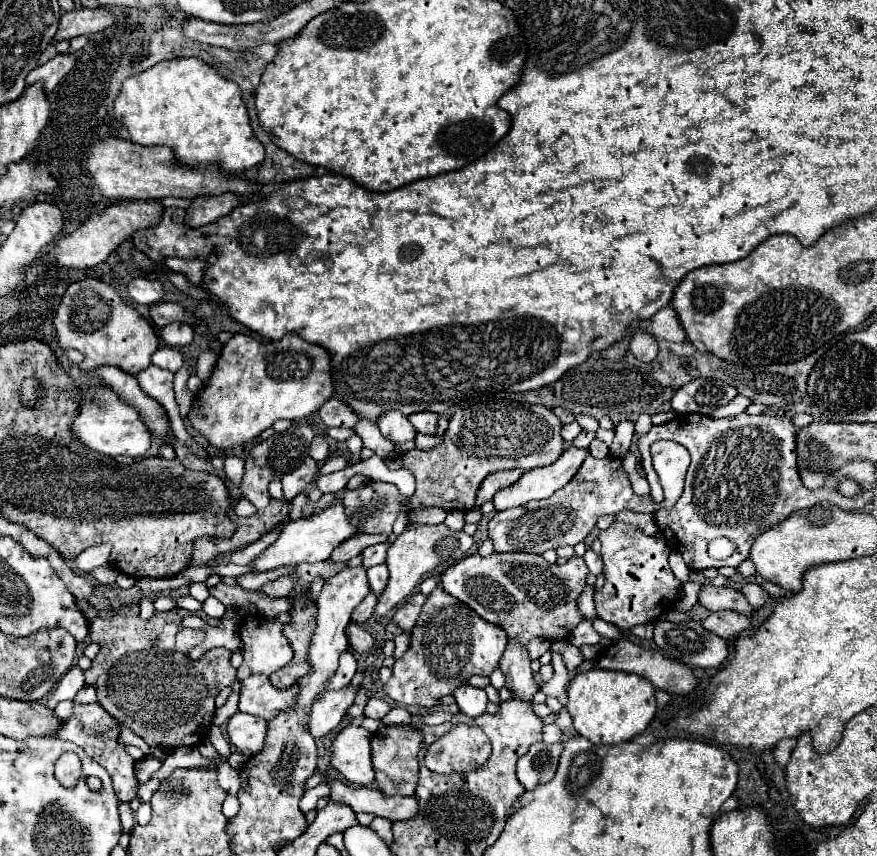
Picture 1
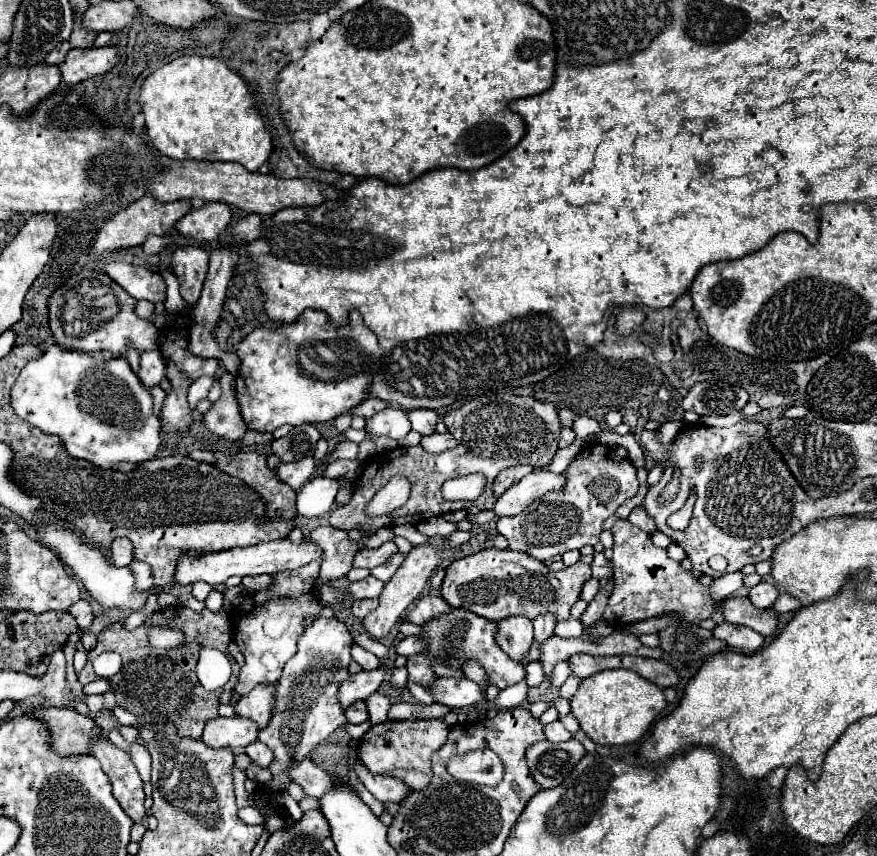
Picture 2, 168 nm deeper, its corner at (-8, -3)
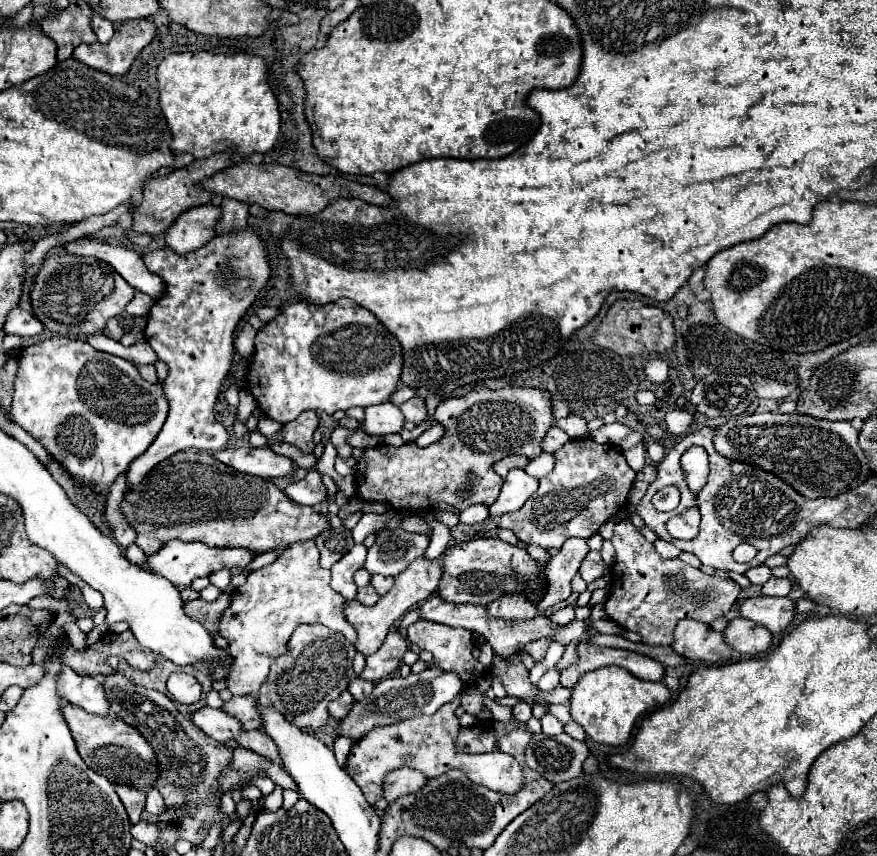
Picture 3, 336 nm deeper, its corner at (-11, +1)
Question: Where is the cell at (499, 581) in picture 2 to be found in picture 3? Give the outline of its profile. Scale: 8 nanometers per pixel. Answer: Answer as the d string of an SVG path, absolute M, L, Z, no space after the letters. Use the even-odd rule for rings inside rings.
M472 539L460 545L450 545L442 553L442 577L438 595L448 603L490 605L494 599L510 591L524 593L532 603L538 603L544 593L544 579L538 575L536 561L526 553L524 545L510 545L500 539Z

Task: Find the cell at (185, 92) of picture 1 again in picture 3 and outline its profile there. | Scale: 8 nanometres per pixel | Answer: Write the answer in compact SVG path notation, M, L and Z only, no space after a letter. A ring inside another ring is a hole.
M170 53L158 65L162 113L172 131L174 153L192 153L196 159L212 153L266 153L280 133L278 99L268 85L262 57L246 53Z

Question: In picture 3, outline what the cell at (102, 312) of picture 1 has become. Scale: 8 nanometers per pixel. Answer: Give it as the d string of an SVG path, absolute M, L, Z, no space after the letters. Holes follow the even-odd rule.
M60 253L44 259L34 277L34 285L30 287L30 303L34 315L48 331L72 339L84 339L88 335L102 333L108 319L120 315L134 293L136 289L128 285L108 263L94 257Z

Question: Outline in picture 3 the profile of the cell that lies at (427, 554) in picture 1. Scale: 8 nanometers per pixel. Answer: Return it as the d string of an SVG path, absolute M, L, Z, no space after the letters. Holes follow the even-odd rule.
M418 557L416 561L412 561L408 565L406 571L402 571L400 575L396 575L396 585L390 593L386 593L384 597L378 599L376 605L372 607L366 607L366 605L360 605L360 601L352 599L352 601L346 601L346 607L344 607L344 619L356 629L358 633L358 639L356 639L356 651L362 653L364 657L376 653L380 649L380 645L384 643L390 627L400 619L404 617L414 605L420 605L424 603L438 587L438 581L440 581L440 573L442 573L442 567L440 567L440 561L438 559L426 559L426 557Z

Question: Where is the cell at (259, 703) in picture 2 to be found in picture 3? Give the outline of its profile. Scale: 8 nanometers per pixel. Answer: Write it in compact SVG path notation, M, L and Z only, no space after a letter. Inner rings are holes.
M250 695L244 697L232 697L222 705L222 711L236 717L240 725L244 725L246 731L260 729L260 715L256 713L256 699Z

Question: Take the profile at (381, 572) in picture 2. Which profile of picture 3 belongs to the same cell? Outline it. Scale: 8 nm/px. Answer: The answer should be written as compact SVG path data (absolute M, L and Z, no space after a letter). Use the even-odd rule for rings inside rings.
M400 525L396 529L382 529L376 533L376 543L368 549L364 569L368 573L380 573L384 577L402 573L416 557L424 555L428 537L408 533Z

